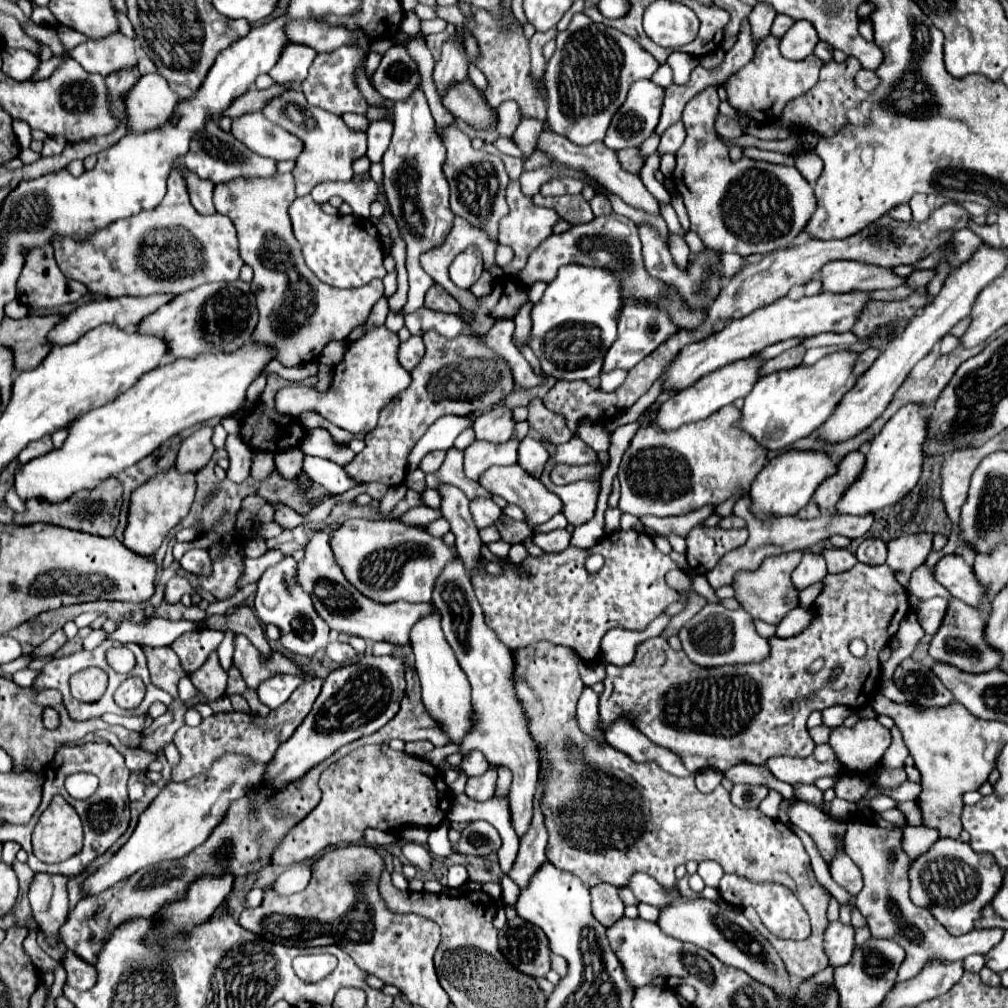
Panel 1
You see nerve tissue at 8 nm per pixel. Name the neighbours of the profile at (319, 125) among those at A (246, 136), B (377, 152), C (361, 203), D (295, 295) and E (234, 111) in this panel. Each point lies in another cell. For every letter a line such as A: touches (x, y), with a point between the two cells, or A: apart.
A: touches (285, 131)
B: touches (366, 142)
C: touches (331, 181)
D: touches (294, 184)
E: touches (274, 96)

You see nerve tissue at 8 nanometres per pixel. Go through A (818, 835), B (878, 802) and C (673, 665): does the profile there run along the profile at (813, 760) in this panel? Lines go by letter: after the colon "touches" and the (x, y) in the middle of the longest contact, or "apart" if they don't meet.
A: apart
B: apart
C: touches (789, 755)

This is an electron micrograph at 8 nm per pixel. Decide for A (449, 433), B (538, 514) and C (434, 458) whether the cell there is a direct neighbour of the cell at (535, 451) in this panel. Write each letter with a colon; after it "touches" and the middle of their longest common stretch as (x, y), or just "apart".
A: apart
B: touches (527, 471)
C: apart

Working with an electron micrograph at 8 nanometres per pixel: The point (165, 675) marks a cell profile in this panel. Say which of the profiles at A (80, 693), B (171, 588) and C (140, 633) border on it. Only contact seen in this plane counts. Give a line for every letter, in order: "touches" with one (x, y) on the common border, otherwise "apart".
A: apart
B: apart
C: touches (156, 646)

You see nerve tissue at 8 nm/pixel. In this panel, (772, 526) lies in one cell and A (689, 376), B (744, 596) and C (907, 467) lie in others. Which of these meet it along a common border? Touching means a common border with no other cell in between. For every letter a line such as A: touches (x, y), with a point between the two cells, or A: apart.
A: apart
B: touches (763, 560)
C: touches (852, 514)

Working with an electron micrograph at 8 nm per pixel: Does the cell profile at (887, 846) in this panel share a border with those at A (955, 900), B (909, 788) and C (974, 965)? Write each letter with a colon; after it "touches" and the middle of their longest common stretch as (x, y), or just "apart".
A: touches (930, 911)
B: apart
C: touches (974, 954)

